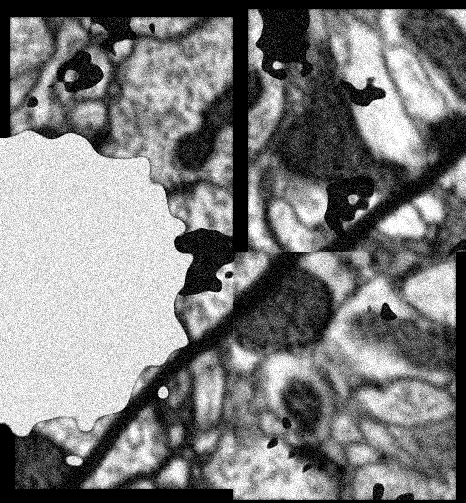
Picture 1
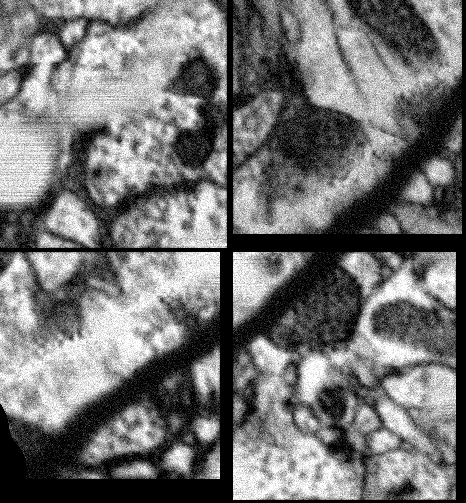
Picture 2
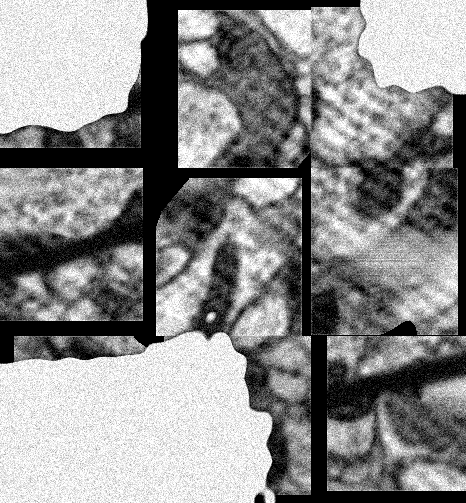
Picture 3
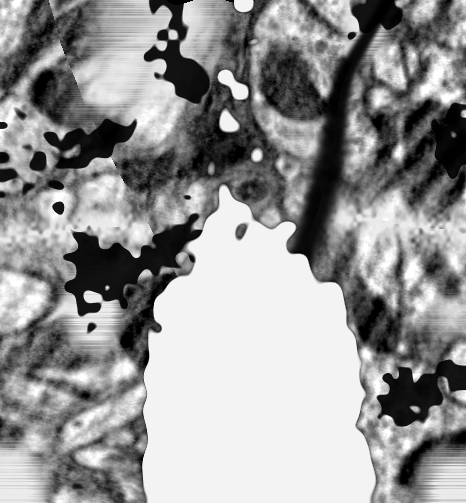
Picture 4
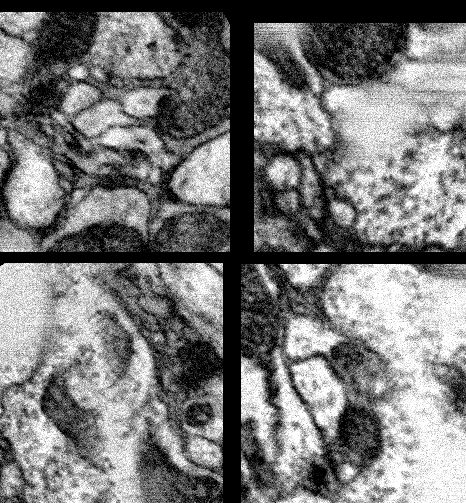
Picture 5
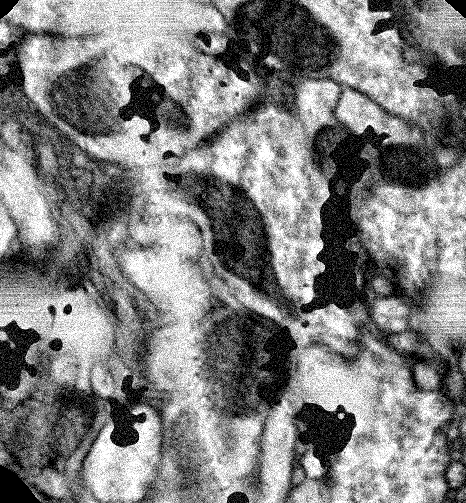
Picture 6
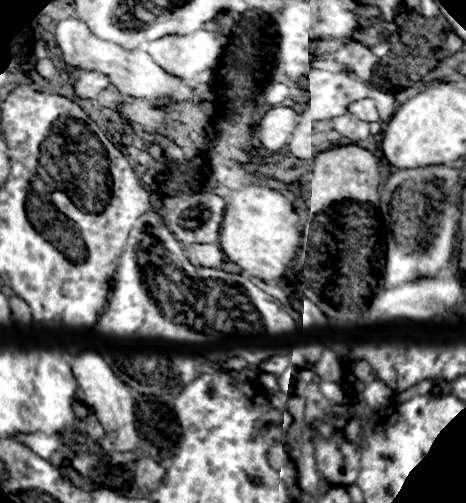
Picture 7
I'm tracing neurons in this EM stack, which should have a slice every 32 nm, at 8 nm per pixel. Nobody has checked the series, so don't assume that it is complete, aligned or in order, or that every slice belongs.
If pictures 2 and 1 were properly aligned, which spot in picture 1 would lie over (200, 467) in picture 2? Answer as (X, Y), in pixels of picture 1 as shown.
(195, 477)

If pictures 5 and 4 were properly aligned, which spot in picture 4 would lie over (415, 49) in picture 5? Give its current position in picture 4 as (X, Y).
(132, 370)

